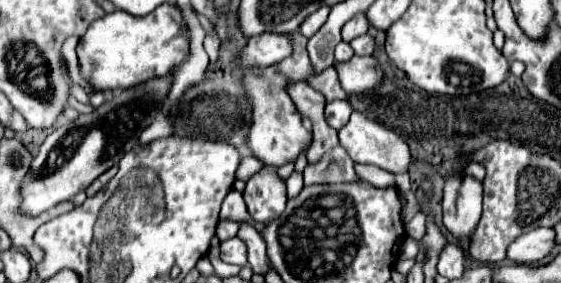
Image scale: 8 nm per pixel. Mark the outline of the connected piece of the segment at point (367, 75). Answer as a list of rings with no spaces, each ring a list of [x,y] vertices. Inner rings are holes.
[[[354,55],[350,63],[336,63],[336,71],[348,93],[370,93],[382,85],[382,69],[376,57]]]

